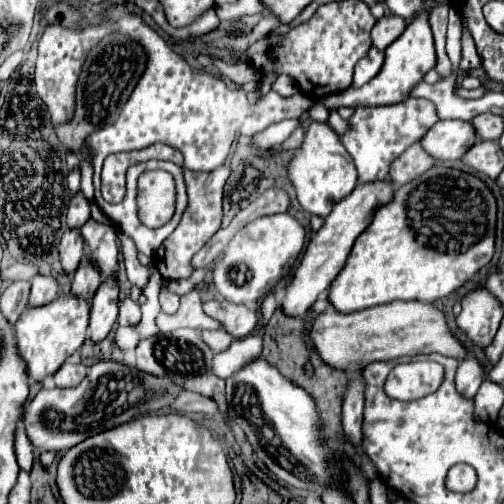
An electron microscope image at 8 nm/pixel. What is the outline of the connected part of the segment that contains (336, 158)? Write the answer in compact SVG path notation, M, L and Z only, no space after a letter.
M315 120L307 126L301 148L289 160L287 176L295 186L299 204L309 214L317 214L321 218L325 218L331 212L331 208L339 200L349 196L349 192L357 186L357 170L353 166L353 158L349 158L349 152L341 144L335 130L327 122L315 122Z

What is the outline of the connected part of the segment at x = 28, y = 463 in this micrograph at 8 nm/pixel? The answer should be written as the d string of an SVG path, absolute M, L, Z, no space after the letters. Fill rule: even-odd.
M19 424L19 434L17 434L17 446L15 446L15 450L17 450L17 462L19 462L19 466L25 470L25 472L31 472L31 468L33 468L33 460L35 460L35 448L33 446L27 446L29 444L29 438L27 438L27 434L25 434L25 430L23 430L23 424Z

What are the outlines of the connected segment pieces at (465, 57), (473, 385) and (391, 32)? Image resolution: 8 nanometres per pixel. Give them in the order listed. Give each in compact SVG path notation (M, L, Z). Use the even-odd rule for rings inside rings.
M465 18L461 20L461 26L463 26L463 36L461 36L461 62L459 62L459 68L465 68L465 70L473 70L473 68L479 68L479 54L475 50L475 42L471 38L471 32L467 30L467 22Z
M465 358L459 364L455 382L457 382L457 392L463 398L469 398L469 400L475 398L481 382L483 382L483 368L481 368L481 364L477 360L473 360L473 358Z
M383 16L383 18L379 18L375 22L373 30L371 30L373 46L377 46L379 50L385 50L391 42L395 42L403 34L405 28L407 28L407 22L401 16Z

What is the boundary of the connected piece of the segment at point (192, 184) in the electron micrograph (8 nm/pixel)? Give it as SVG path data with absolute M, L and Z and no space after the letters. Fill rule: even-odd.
M223 164L213 172L189 172L185 170L185 182L187 182L187 192L189 192L189 206L187 212L183 214L179 226L175 232L161 244L155 264L161 270L163 278L169 280L181 280L189 278L193 268L191 268L191 258L209 242L209 238L221 228L223 212L223 194L225 194L225 184L229 178L229 166Z

